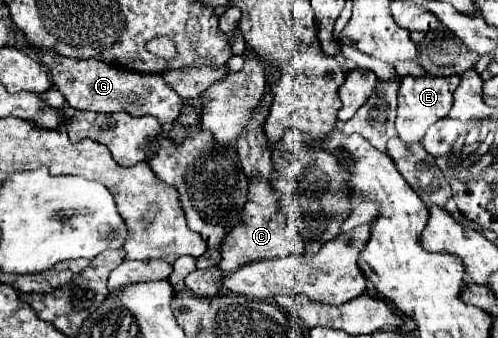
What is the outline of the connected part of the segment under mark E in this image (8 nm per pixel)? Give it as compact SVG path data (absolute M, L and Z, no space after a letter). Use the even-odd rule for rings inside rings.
M405 76L399 88L399 108L397 108L397 134L405 142L423 140L427 128L447 116L453 104L453 92L457 90L459 76Z

